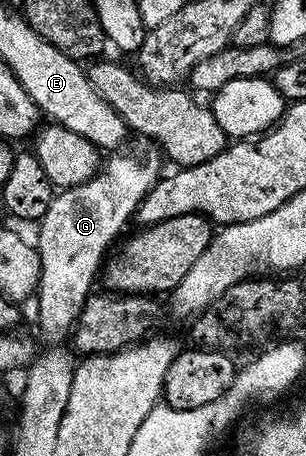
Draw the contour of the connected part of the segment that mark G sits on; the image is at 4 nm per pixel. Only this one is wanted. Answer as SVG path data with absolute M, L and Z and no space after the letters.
M123 153L113 154L113 157L109 162L105 162L102 171L97 172L97 174L90 178L84 184L75 185L73 188L63 189L57 192L51 201L50 207L47 208L46 215L41 218L38 228L38 239L36 239L37 253L40 257L40 280L36 283L36 296L38 295L38 335L41 341L48 347L58 347L65 343L67 337L72 333L72 328L75 326L76 322L79 321L82 310L84 310L84 305L91 294L90 287L94 281L94 277L98 275L101 263L103 262L105 256L106 247L115 239L116 235L121 231L122 227L133 218L136 210L148 194L151 192L153 186L156 185L160 178L160 171L158 171L157 163L150 159L148 161L142 161L132 155L122 155Z

